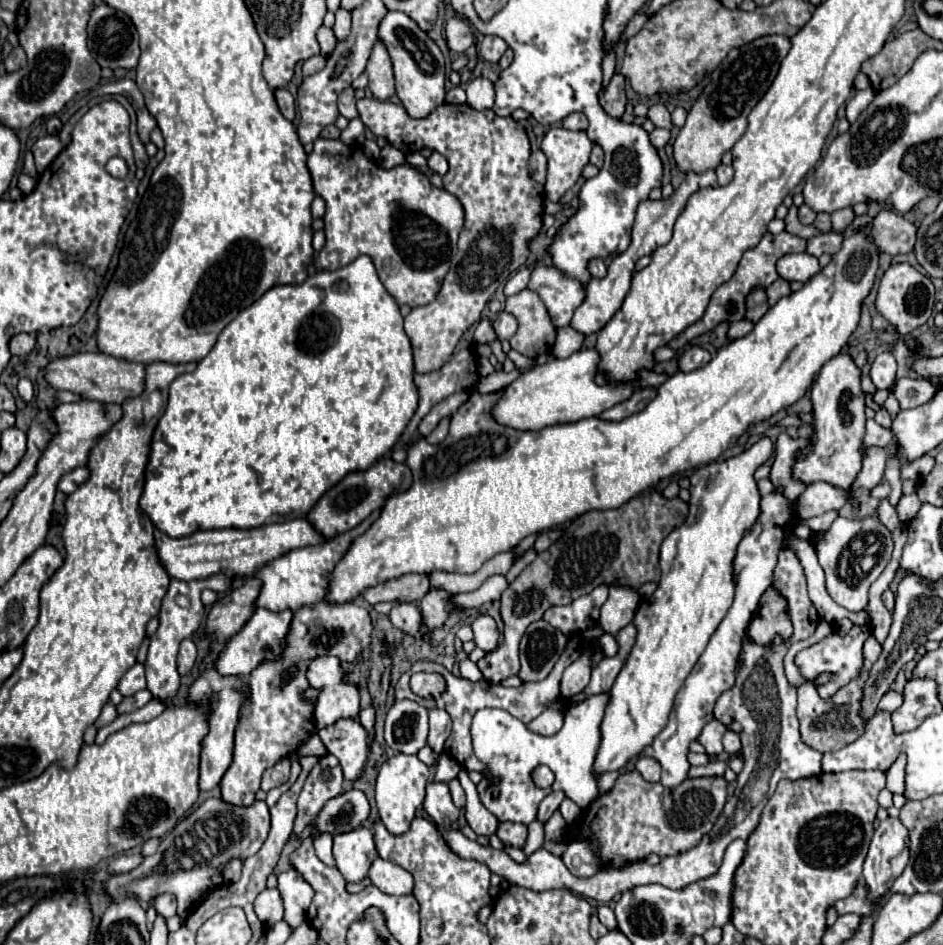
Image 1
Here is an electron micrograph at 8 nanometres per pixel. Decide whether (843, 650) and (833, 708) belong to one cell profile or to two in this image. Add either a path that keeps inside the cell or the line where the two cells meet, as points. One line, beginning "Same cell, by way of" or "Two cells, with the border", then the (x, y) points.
Two cells, with the border (811, 681), (815, 682), (816, 693), (823, 700), (829, 700), (839, 688), (848, 684), (861, 671), (863, 667), (862, 649), (864, 643), (871, 635)

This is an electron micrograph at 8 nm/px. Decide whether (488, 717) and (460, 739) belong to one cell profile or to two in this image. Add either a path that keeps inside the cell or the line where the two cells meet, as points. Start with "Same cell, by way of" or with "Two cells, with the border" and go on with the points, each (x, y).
Two cells, with the border (479, 760), (473, 752), (472, 736), (470, 733), (473, 716), (483, 708), (493, 707), (506, 710), (509, 714), (515, 715), (516, 718)

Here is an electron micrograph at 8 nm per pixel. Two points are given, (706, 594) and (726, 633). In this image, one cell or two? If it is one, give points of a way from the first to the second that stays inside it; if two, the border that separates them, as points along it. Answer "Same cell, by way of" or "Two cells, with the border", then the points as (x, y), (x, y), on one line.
Two cells, with the border (690, 674), (697, 660), (705, 651), (711, 636), (713, 636), (729, 608), (733, 605), (736, 592), (733, 564), (736, 560), (737, 549)

